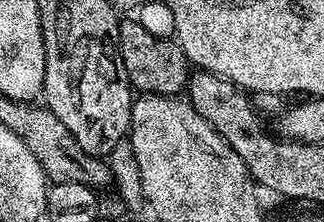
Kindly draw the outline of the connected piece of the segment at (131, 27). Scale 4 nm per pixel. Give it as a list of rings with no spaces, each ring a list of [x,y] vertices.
[[[120,19],[117,24],[117,55],[123,59],[125,79],[131,83],[136,93],[149,96],[179,96],[187,87],[189,79],[189,61],[183,53],[183,47],[174,39],[162,40],[154,36],[139,20]]]

